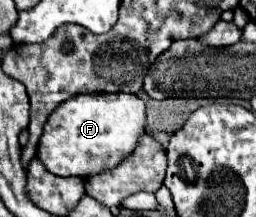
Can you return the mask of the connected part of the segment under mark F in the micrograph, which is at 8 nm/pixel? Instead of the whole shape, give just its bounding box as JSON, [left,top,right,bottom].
[36,94,146,176]

